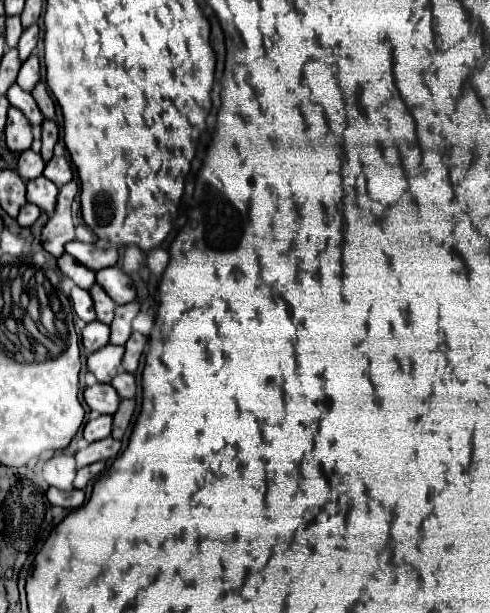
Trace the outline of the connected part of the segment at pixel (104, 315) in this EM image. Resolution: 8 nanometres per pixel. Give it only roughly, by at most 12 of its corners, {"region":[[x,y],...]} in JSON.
{"region":[[93,284],[93,296],[97,320],[111,324],[115,302],[107,292]]}

